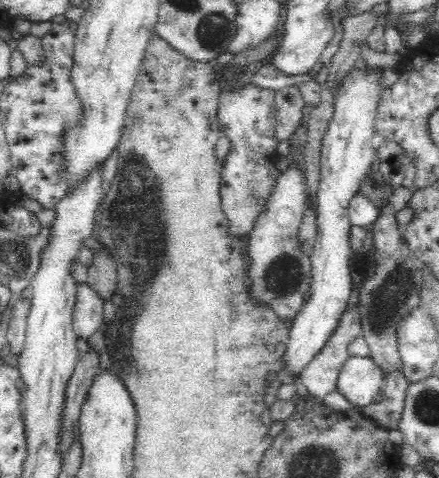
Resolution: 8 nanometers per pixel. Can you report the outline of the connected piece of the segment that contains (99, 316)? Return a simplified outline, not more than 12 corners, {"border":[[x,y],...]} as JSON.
{"border":[[77,285],[73,328],[88,339],[104,323],[106,301]]}

